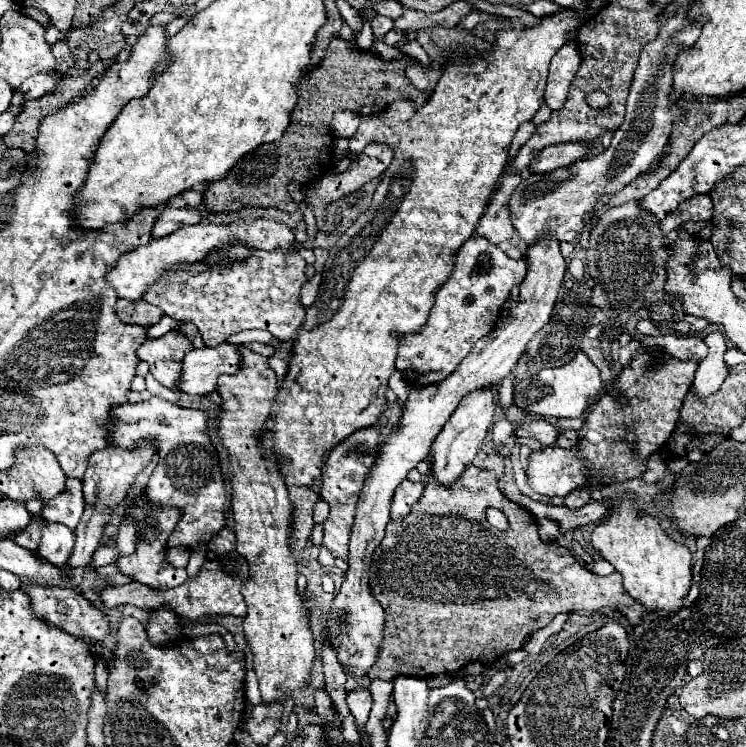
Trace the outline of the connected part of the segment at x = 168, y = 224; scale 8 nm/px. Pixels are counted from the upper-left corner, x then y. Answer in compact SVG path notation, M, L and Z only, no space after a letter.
M167 204L167 206L161 208L161 212L159 212L157 220L155 220L153 238L163 238L163 236L175 232L181 226L195 224L195 222L201 222L201 214L195 208L187 208L187 206L175 208L175 206Z

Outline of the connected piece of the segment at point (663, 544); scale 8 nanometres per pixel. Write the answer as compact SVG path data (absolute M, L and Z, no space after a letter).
M625 498L617 510L619 514L613 512L607 522L593 530L591 544L623 576L623 588L631 598L643 604L647 612L673 616L683 608L683 598L691 586L691 552L671 540L655 518L637 514L633 504L631 498Z

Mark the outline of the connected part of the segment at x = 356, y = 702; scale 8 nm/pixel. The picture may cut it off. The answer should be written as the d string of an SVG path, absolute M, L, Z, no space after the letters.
M355 688L351 692L347 692L347 698L345 698L347 706L349 706L349 712L353 714L355 722L362 728L369 718L369 712L371 712L371 692L365 690L365 688Z

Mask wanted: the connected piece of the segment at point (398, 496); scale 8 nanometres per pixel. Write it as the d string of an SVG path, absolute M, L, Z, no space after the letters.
M403 480L393 496L393 506L391 506L391 518L403 518L411 512L411 506L421 498L423 494L423 482L411 482Z

